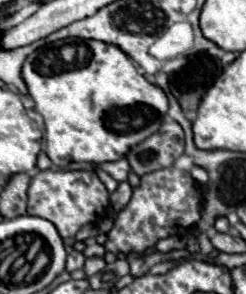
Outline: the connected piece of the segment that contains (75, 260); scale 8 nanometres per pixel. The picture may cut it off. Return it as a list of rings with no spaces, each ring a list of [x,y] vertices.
[[[72,252],[72,254],[68,254],[68,262],[66,262],[66,270],[68,272],[74,272],[74,270],[80,270],[82,266],[84,266],[84,254],[82,252]]]

